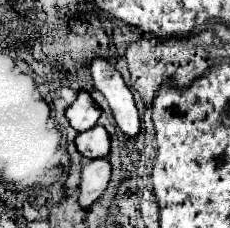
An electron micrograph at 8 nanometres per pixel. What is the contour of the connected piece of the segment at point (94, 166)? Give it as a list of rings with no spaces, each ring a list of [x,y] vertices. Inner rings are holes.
[[[107,158],[87,160],[81,168],[81,182],[79,182],[79,204],[81,208],[89,208],[107,188],[111,176],[111,164]]]

